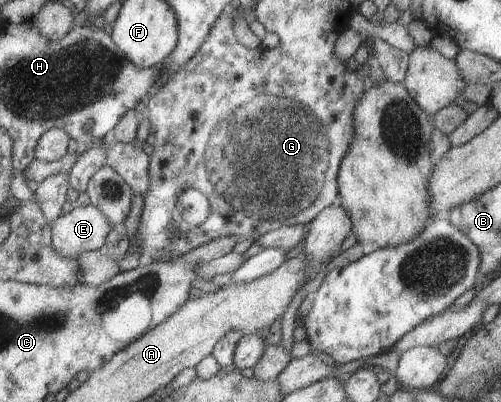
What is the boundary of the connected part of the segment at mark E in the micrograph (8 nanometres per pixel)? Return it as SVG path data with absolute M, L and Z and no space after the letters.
M91 203L74 204L71 211L48 225L53 251L69 259L86 251L102 249L105 237L114 230L109 219Z

